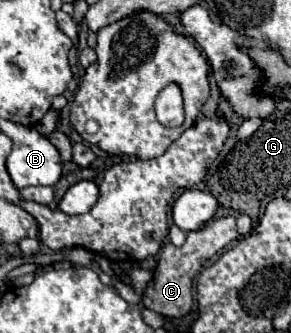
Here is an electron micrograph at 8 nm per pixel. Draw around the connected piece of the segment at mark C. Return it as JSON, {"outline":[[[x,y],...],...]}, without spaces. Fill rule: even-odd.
{"outline":[[[222,217],[212,219],[198,231],[190,231],[186,237],[186,243],[182,247],[174,247],[172,243],[166,243],[160,249],[158,265],[154,269],[154,279],[148,283],[142,303],[146,309],[152,309],[164,317],[184,317],[192,309],[192,279],[202,269],[206,261],[210,261],[214,255],[218,255],[226,245],[238,239],[236,233],[236,217]]]}

